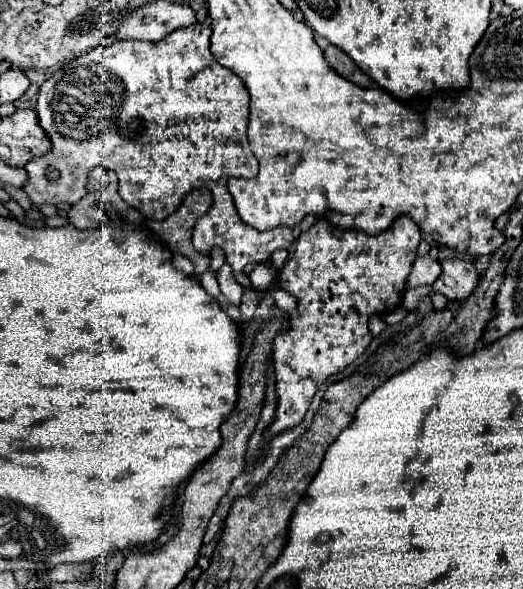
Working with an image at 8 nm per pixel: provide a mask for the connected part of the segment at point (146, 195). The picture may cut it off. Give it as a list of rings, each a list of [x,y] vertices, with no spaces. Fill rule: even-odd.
[[[196,23],[196,25],[190,25],[190,27],[182,27],[182,29],[176,29],[172,31],[170,35],[166,35],[162,41],[158,43],[148,43],[148,41],[120,41],[120,43],[114,43],[114,45],[108,45],[108,47],[96,47],[92,51],[88,51],[86,55],[82,57],[76,57],[74,61],[70,61],[68,65],[64,65],[62,69],[54,71],[50,79],[46,79],[46,83],[40,87],[40,93],[38,93],[38,101],[36,101],[36,113],[38,113],[38,123],[40,127],[46,131],[46,135],[50,137],[52,141],[52,151],[48,155],[42,155],[38,159],[32,159],[24,169],[28,173],[28,183],[22,187],[26,191],[26,195],[30,197],[30,201],[34,205],[42,205],[42,203],[52,203],[52,205],[58,205],[58,203],[68,203],[68,205],[74,205],[78,203],[84,195],[86,195],[86,181],[88,181],[88,173],[90,169],[94,167],[104,167],[108,171],[114,171],[118,175],[118,195],[134,209],[138,209],[144,217],[152,219],[152,221],[162,221],[166,219],[168,215],[172,215],[178,205],[182,203],[184,195],[190,193],[190,189],[196,189],[196,187],[206,187],[210,189],[212,193],[212,207],[210,211],[198,219],[192,236],[192,243],[196,247],[196,251],[202,251],[202,255],[208,255],[208,251],[212,247],[222,247],[224,253],[226,253],[226,263],[232,267],[234,271],[234,277],[236,281],[244,287],[246,291],[246,297],[242,301],[244,307],[252,307],[256,309],[258,303],[260,303],[260,293],[250,287],[250,281],[246,279],[246,275],[242,273],[244,267],[248,263],[266,263],[270,259],[270,253],[274,253],[276,249],[290,249],[294,237],[292,237],[292,229],[290,227],[274,227],[274,229],[268,229],[268,231],[256,231],[252,229],[250,225],[246,225],[238,213],[236,213],[236,207],[234,207],[234,201],[232,201],[232,195],[228,193],[228,179],[230,177],[254,177],[258,173],[258,161],[254,157],[254,153],[250,151],[250,145],[247,138],[247,127],[249,121],[249,103],[250,95],[248,91],[244,89],[244,83],[240,79],[236,79],[236,75],[224,67],[220,67],[214,59],[214,55],[210,53],[210,27],[208,25],[202,25],[202,23]],[[48,167],[54,167],[60,177],[56,183],[48,183],[48,177],[46,177],[46,169]]]

